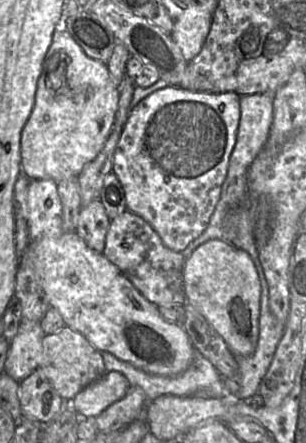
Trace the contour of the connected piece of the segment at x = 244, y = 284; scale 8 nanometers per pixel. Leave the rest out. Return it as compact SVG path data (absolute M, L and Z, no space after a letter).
M209 240L184 261L183 289L190 303L226 342L232 354L249 356L259 338L260 279L250 255L227 241Z

